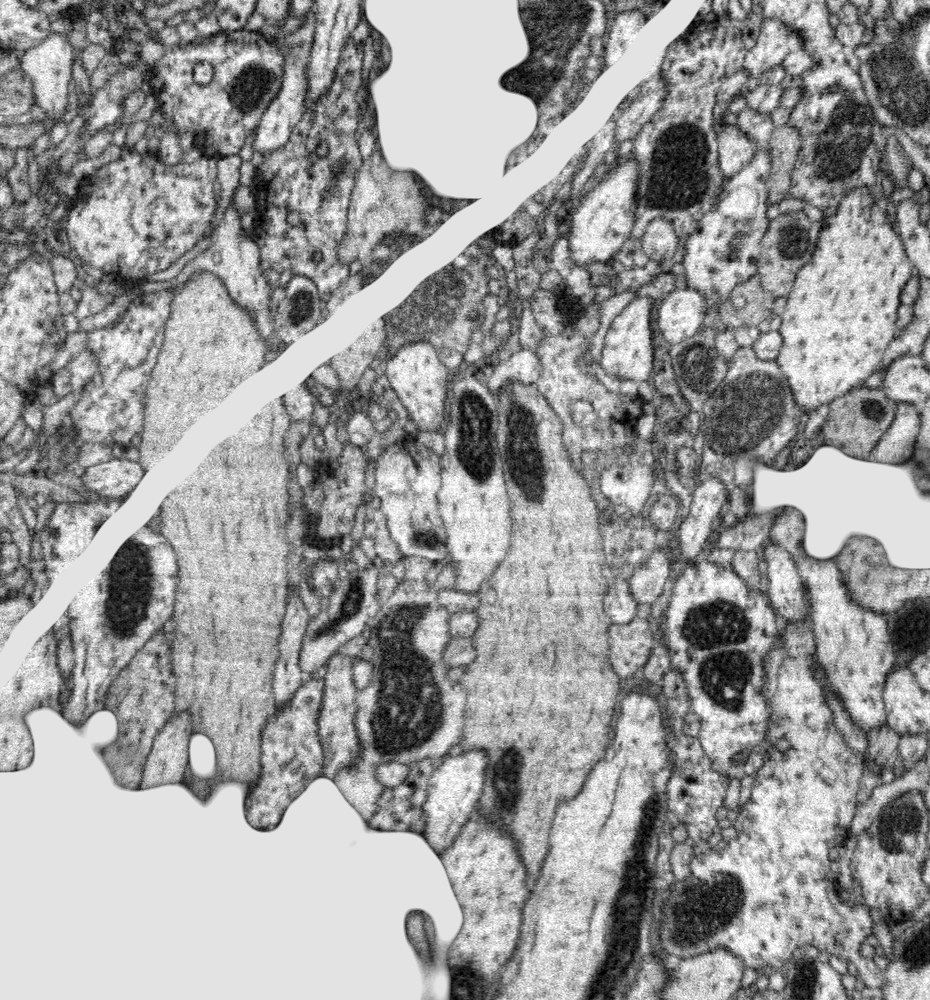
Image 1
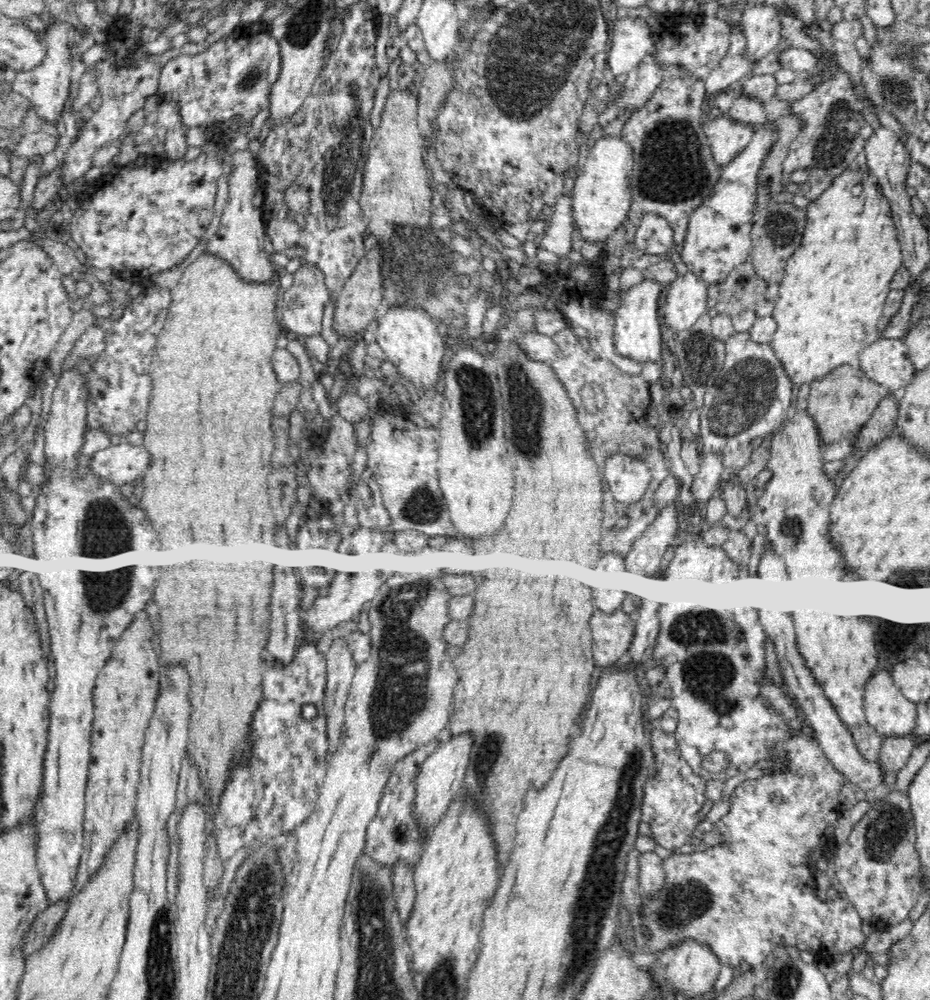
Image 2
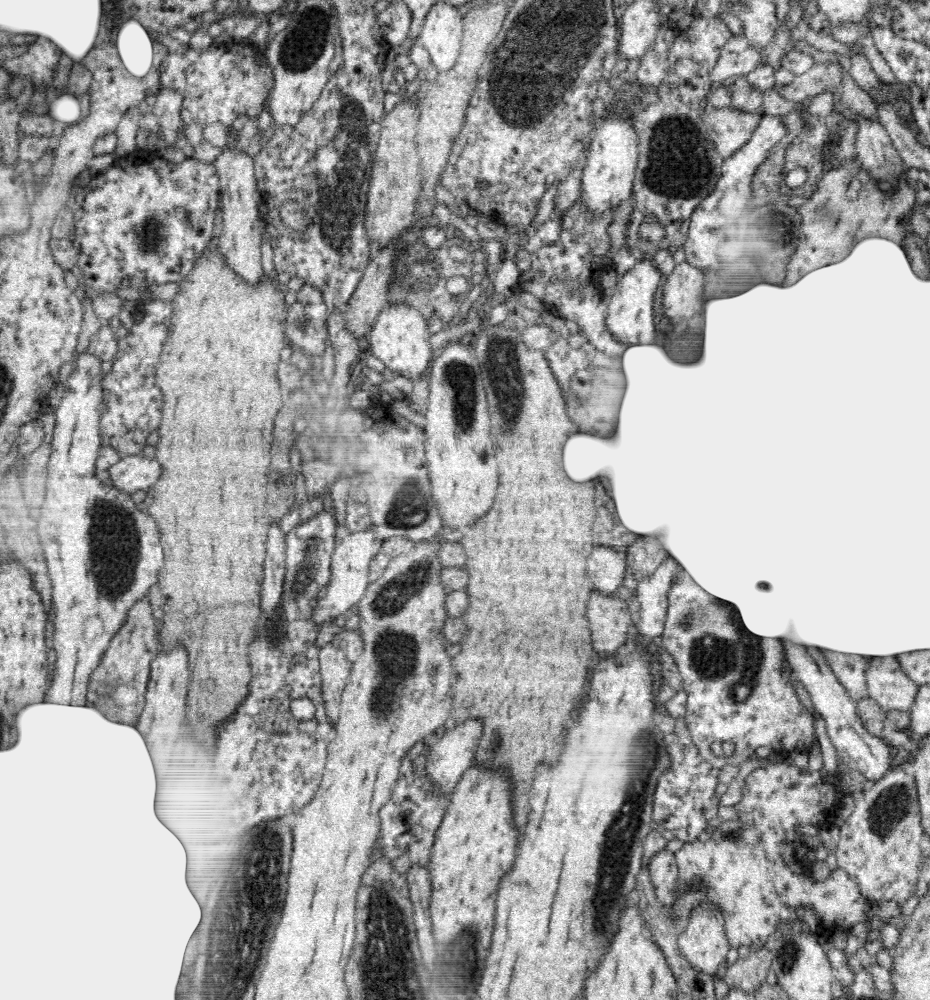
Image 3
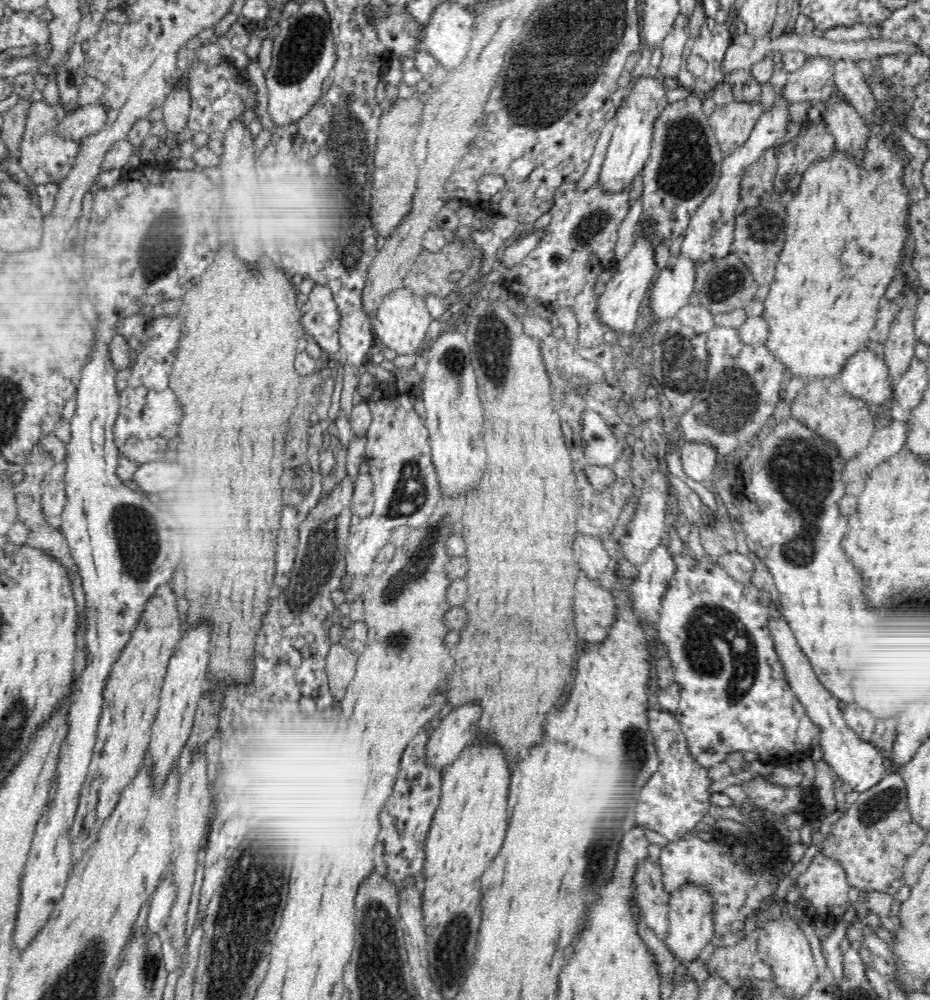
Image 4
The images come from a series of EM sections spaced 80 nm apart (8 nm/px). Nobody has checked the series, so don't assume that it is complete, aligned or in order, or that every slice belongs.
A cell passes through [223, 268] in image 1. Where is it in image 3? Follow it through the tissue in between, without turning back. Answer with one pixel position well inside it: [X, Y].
[240, 242]

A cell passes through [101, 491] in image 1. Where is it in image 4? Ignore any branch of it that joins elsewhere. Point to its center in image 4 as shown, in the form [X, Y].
[156, 477]

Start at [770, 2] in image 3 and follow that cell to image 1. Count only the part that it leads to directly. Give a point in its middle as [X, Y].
[772, 48]

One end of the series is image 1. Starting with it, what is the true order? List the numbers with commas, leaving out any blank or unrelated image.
1, 2, 3, 4

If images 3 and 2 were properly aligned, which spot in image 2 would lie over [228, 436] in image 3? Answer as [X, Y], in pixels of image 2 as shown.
[224, 422]

